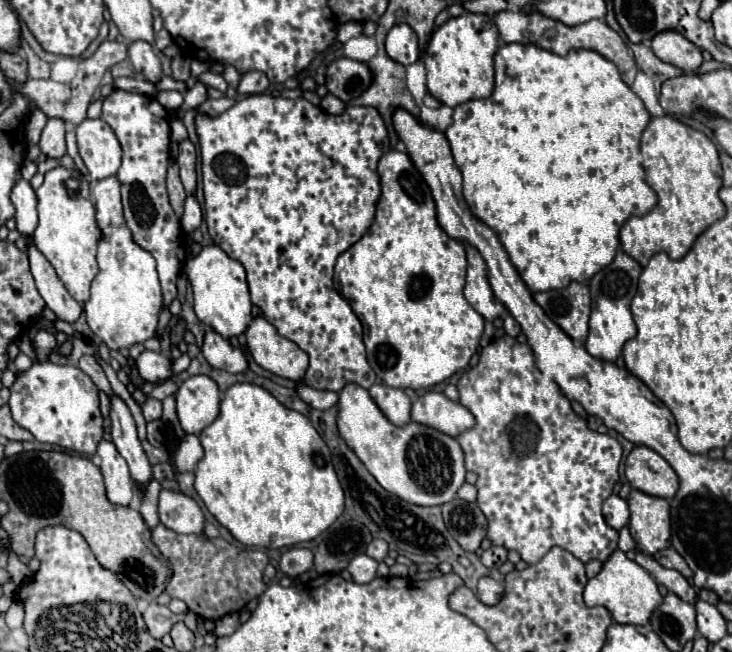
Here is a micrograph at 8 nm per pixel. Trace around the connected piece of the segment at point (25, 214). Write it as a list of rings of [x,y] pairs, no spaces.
[[[20,179],[12,189],[12,203],[16,207],[16,227],[20,233],[34,233],[38,223],[36,213],[36,191],[32,189],[30,181]]]

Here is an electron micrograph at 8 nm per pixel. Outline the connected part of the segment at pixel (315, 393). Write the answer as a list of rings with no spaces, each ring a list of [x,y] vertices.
[[[304,383],[296,385],[296,393],[304,403],[308,403],[314,409],[330,409],[330,407],[334,407],[338,403],[338,393],[318,391],[318,389],[312,389],[312,387],[304,385]]]

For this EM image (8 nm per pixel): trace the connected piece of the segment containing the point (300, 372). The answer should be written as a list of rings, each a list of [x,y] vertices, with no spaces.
[[[264,317],[252,319],[246,329],[246,339],[250,355],[262,369],[292,381],[304,377],[308,355],[290,339],[278,335],[276,327],[272,327]]]

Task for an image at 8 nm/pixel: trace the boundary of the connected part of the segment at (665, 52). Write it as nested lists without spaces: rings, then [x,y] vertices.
[[[662,31],[652,39],[652,51],[658,59],[682,69],[684,73],[694,73],[702,65],[702,51],[676,31]]]

